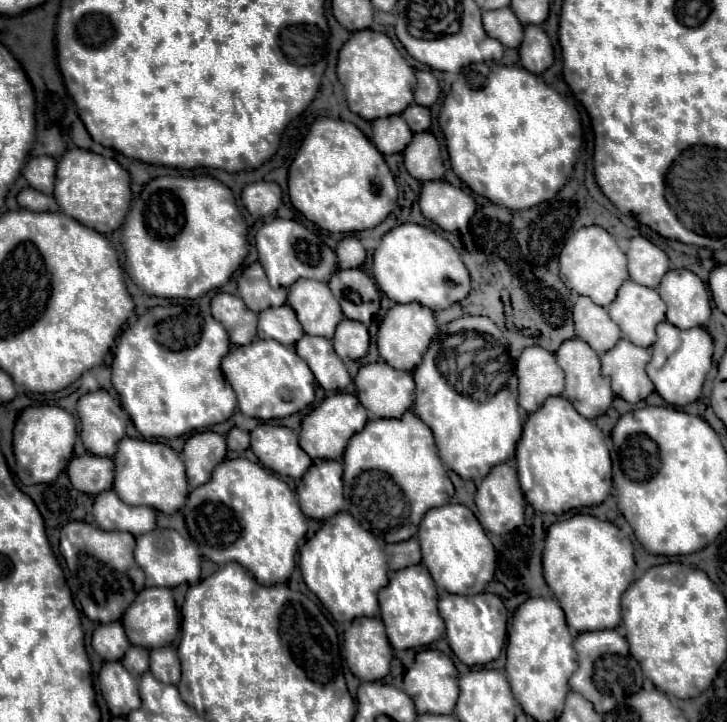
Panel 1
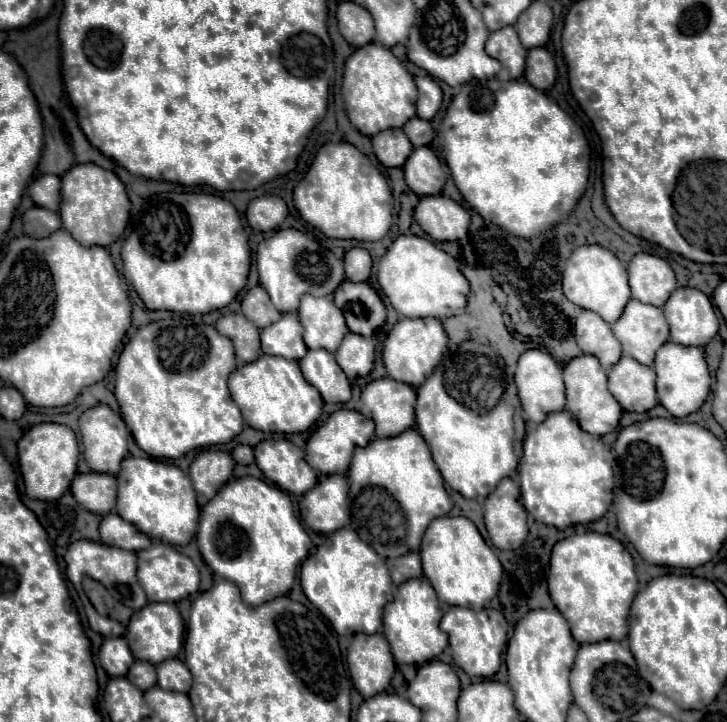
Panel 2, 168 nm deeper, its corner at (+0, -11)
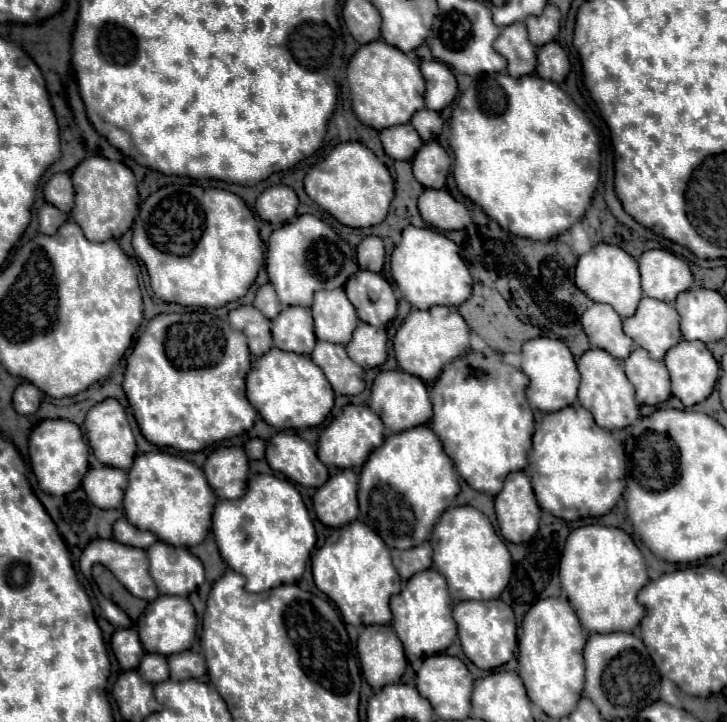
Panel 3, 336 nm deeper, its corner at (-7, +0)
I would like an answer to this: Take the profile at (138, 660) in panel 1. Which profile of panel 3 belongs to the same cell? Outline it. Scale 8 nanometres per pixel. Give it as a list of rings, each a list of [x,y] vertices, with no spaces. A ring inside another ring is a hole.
[[[146,653],[144,659],[138,665],[138,673],[148,681],[148,683],[160,683],[168,679],[168,663],[166,657],[160,657],[156,653]]]

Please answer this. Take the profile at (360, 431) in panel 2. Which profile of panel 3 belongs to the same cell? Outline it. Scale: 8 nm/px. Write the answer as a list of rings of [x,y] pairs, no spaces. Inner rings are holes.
[[[346,405],[340,417],[336,417],[320,433],[318,457],[320,461],[324,461],[324,465],[332,465],[340,469],[346,469],[346,467],[354,469],[354,467],[362,467],[368,453],[376,449],[378,445],[382,445],[382,441],[384,441],[384,425],[380,417],[376,417],[376,413],[372,413],[372,409],[366,405]]]

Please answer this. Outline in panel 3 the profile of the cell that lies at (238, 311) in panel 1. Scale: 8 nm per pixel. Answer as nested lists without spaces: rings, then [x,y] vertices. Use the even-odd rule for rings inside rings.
[[[242,305],[228,313],[228,323],[232,329],[242,331],[248,337],[248,347],[254,357],[264,355],[272,347],[270,321],[252,305]]]

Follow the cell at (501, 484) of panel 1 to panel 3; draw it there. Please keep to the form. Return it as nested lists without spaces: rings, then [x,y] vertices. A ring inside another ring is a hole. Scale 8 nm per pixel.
[[[516,471],[506,477],[504,489],[496,495],[496,517],[500,533],[506,541],[524,543],[538,531],[540,507],[528,473]]]

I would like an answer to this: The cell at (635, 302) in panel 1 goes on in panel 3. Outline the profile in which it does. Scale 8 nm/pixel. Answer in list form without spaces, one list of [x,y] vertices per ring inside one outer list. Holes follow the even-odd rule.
[[[642,297],[636,313],[624,319],[624,333],[638,347],[646,349],[652,359],[664,359],[666,351],[682,339],[678,321],[680,315],[674,305]]]

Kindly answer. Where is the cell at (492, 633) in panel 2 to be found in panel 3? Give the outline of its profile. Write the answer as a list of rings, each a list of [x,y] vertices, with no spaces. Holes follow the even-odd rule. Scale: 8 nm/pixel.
[[[502,599],[492,601],[460,601],[452,617],[458,625],[458,637],[464,655],[480,669],[496,669],[514,657],[516,649],[516,621],[514,611]]]

